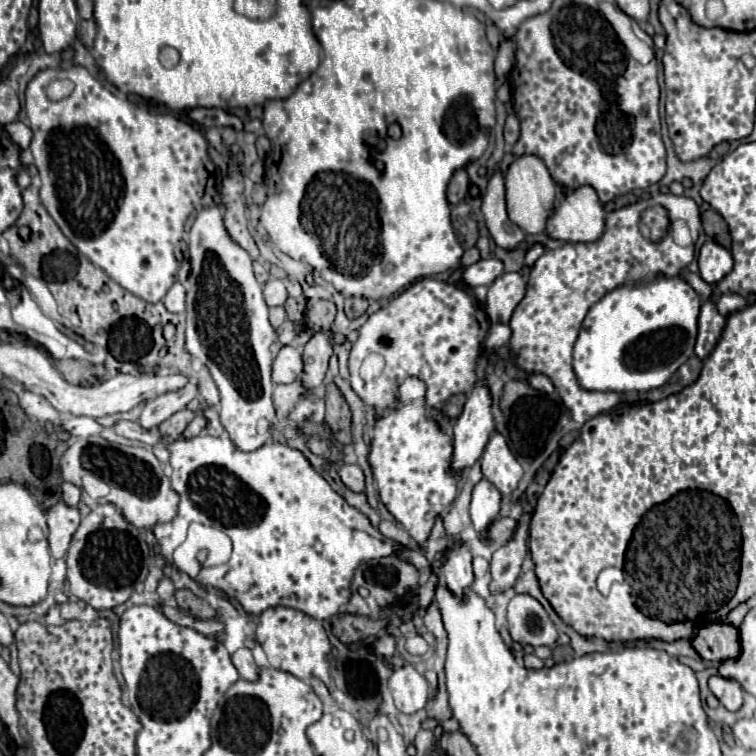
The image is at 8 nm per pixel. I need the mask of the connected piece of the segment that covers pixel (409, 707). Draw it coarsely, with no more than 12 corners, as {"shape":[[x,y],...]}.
{"shape":[[413,665],[393,669],[387,687],[401,713],[417,713],[429,683]]}

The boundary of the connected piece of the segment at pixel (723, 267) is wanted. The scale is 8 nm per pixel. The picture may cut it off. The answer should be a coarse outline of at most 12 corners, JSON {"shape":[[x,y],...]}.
{"shape":[[715,241],[699,251],[699,275],[715,285],[733,269],[731,253]]}

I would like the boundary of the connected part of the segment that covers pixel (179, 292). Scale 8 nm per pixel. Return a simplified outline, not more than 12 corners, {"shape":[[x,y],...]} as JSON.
{"shape":[[179,281],[163,303],[173,313],[185,311],[185,287]]}

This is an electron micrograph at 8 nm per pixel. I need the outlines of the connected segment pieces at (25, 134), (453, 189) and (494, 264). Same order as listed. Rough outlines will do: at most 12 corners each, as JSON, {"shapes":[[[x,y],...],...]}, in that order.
{"shapes":[[[13,121],[5,125],[11,139],[27,149],[31,143],[31,129]],[[463,169],[453,173],[447,187],[447,199],[457,205],[467,195],[467,173]],[[495,257],[481,259],[463,271],[467,287],[491,285],[503,263]]]}

